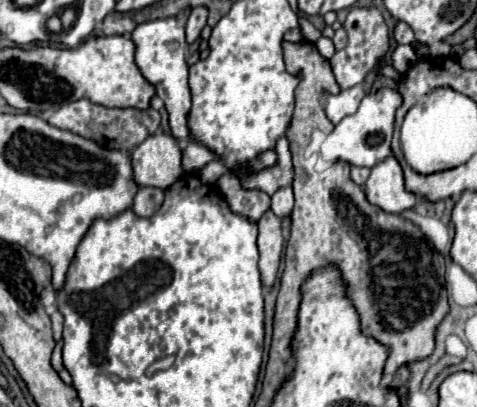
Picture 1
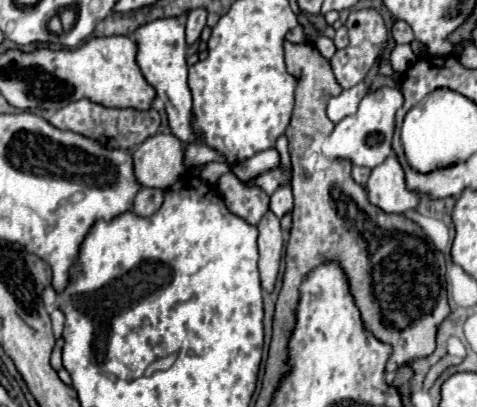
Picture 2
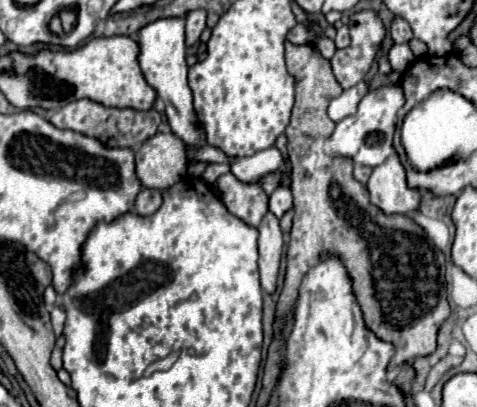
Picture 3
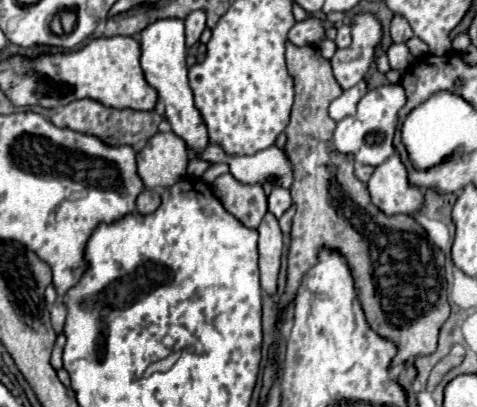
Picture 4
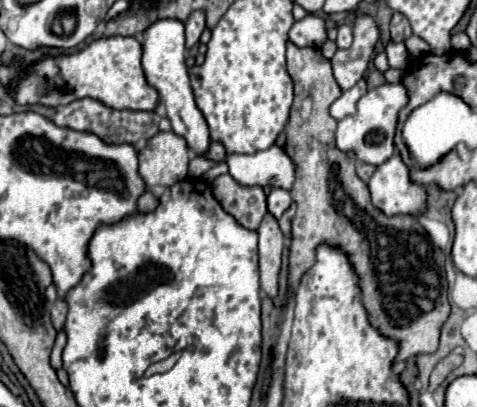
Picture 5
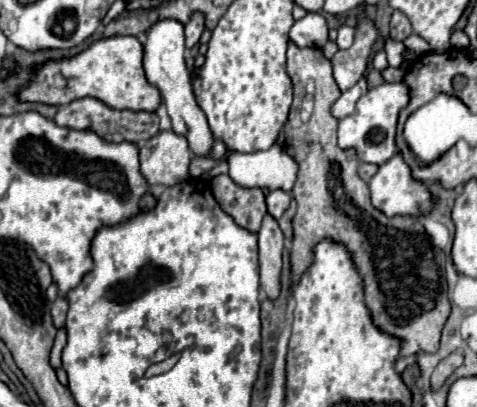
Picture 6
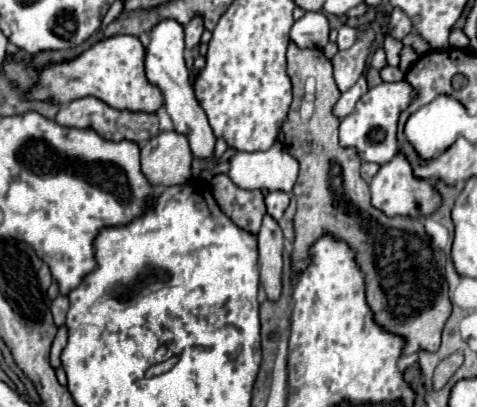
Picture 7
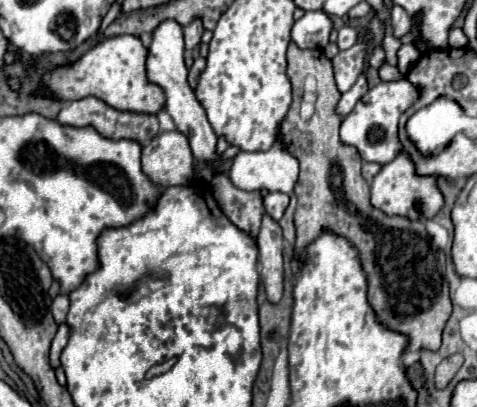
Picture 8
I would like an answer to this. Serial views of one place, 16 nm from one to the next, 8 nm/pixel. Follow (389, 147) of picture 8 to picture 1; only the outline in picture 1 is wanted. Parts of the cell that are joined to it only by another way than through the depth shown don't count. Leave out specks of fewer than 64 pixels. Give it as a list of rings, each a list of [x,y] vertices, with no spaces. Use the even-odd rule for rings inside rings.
[[[380,88],[362,98],[356,114],[346,116],[330,136],[326,136],[320,152],[326,160],[346,160],[352,166],[376,166],[392,154],[390,142],[394,132],[394,114],[402,106],[402,94],[396,88]]]

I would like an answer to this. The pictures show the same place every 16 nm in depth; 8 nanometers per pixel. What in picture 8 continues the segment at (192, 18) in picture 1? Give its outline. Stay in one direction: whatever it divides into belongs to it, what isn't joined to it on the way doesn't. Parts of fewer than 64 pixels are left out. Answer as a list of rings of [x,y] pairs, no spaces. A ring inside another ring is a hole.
[[[194,20],[190,22],[188,26],[184,26],[184,40],[186,40],[186,50],[194,50],[198,44],[200,44],[200,38],[202,38],[202,22],[200,20]]]

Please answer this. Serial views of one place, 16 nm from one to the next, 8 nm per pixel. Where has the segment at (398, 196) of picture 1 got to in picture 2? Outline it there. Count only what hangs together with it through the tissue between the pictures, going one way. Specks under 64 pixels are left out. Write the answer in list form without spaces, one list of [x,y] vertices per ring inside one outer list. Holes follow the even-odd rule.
[[[396,154],[388,156],[382,164],[372,168],[366,190],[370,202],[388,214],[404,214],[408,210],[416,210],[420,202],[420,194],[416,190],[406,190],[404,168],[400,166]]]

